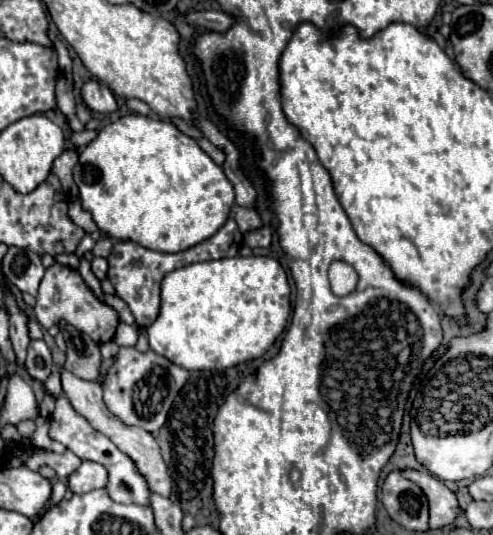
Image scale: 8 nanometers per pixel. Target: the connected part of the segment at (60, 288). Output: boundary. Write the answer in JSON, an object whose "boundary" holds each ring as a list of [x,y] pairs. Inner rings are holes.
{"boundary":[[[53,264],[45,270],[45,276],[41,280],[41,286],[39,286],[39,292],[37,292],[37,304],[33,308],[35,312],[35,318],[37,322],[47,330],[51,326],[57,326],[61,320],[75,326],[77,330],[85,332],[87,336],[91,336],[93,342],[97,344],[103,344],[103,342],[111,342],[113,340],[113,334],[115,334],[115,328],[119,324],[119,316],[117,312],[103,304],[91,290],[89,286],[85,284],[85,280],[81,278],[81,274],[69,266],[63,266],[63,264]]]}

